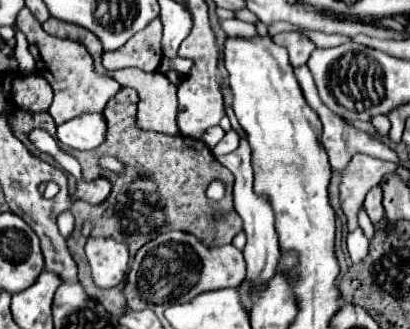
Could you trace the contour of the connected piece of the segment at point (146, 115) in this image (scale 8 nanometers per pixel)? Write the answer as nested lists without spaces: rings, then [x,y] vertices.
[[[124,68],[109,74],[122,87],[130,87],[137,91],[140,101],[138,103],[137,125],[143,131],[155,131],[165,135],[179,135],[177,127],[177,87],[159,71],[145,73],[137,68]]]

